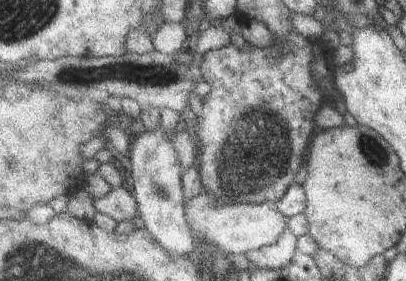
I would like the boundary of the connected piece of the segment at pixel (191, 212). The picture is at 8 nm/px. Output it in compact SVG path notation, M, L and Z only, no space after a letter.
M202 192L185 202L187 220L201 244L212 244L229 256L274 245L288 227L288 219L280 210L266 204L220 204L212 194Z

